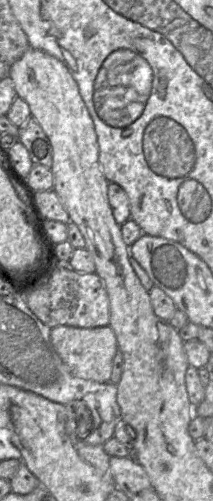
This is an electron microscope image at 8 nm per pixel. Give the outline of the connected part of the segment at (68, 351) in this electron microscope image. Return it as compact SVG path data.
M110 325L95 328L56 326L51 329L51 342L74 376L99 383L110 381L113 359L119 349L117 337Z

